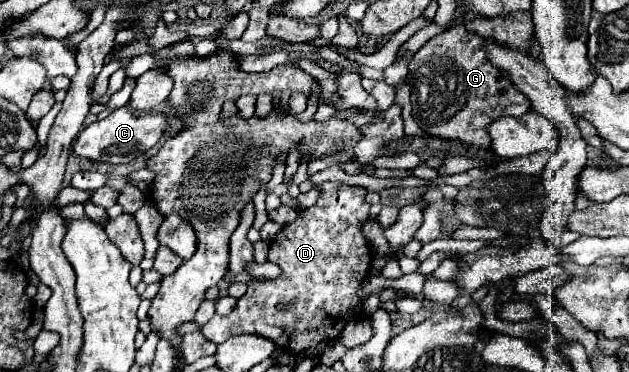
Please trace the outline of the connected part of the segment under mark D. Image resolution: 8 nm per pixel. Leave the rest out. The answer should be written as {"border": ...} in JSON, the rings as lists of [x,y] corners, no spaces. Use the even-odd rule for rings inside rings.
{"border":[[[332,181],[318,183],[316,187],[320,191],[318,201],[310,209],[300,211],[296,221],[284,225],[280,233],[274,237],[274,241],[270,243],[268,261],[276,263],[282,273],[276,279],[262,279],[262,281],[250,279],[248,291],[238,299],[234,311],[226,317],[212,317],[202,327],[202,333],[210,341],[222,343],[224,339],[234,335],[260,335],[270,339],[276,347],[282,347],[294,355],[302,355],[314,351],[320,341],[336,341],[342,329],[350,321],[362,319],[360,313],[364,311],[366,299],[360,295],[360,289],[370,273],[370,263],[372,263],[372,251],[368,247],[366,237],[362,235],[362,225],[368,221],[368,211],[370,211],[370,205],[364,201],[366,189],[358,185],[332,183]],[[280,303],[290,305],[290,309],[280,311],[276,307]]]}

